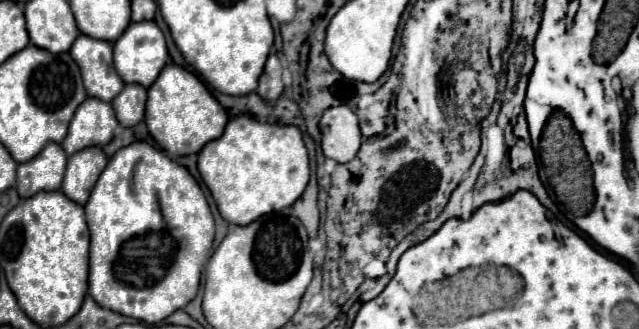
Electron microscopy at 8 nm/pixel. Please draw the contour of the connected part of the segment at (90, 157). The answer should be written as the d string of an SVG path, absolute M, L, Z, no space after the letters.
M90 146L88 150L78 150L68 158L62 192L78 202L84 204L88 200L88 194L92 186L96 184L96 178L100 176L100 170L104 170L108 158L102 152L100 146Z

